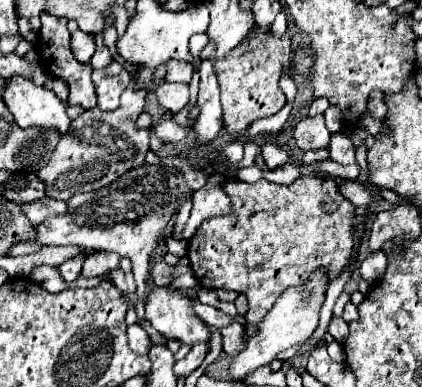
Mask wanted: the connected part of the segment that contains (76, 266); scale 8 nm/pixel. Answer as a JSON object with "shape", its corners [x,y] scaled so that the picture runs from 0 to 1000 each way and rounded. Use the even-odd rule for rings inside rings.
{"shape":[[[175,661],[175,667],[156,672],[152,682],[142,682],[137,698],[142,698],[147,724],[152,724],[152,729],[171,729],[171,724],[180,724],[180,718],[185,718],[185,703],[190,703],[190,693],[194,693],[194,677],[199,677],[194,661]]]}

